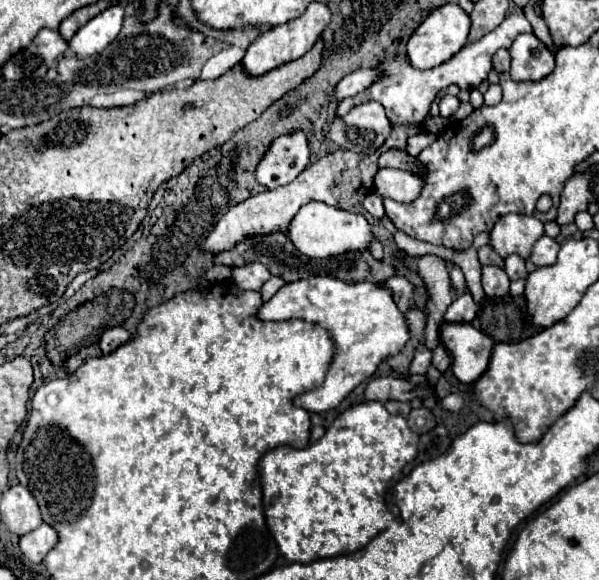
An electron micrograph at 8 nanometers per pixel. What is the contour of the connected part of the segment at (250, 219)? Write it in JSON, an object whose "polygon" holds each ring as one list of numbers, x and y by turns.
{"polygon":[[336,150,308,166,300,176,286,186,264,190,256,196,250,196,248,200,232,206,216,224,216,228,208,234,208,240,204,240,204,252,216,254,224,252,228,248,234,248,240,240,248,236,264,236,264,234,276,234,276,232,288,232,288,224,296,216,296,212,308,204,308,202,324,202,330,206,338,206,342,210,352,210,356,202,360,202,366,192,372,190,372,176,378,170,376,166,378,154,354,154,350,150]]}

